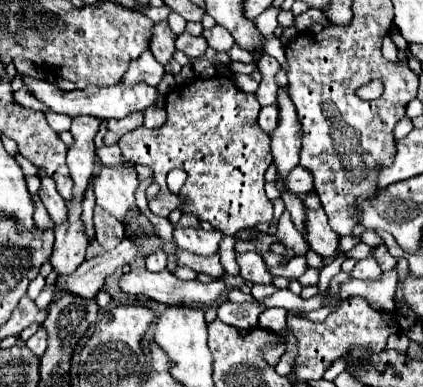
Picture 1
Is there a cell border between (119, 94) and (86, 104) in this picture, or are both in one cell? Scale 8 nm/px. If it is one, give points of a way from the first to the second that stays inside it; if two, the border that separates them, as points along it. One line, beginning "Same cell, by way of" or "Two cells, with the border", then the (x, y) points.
Same cell, by way of (102, 99)

